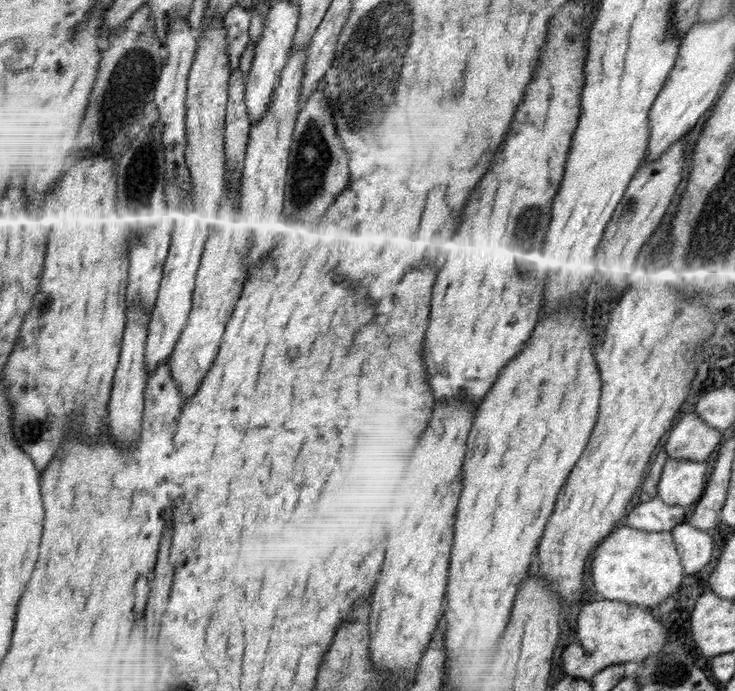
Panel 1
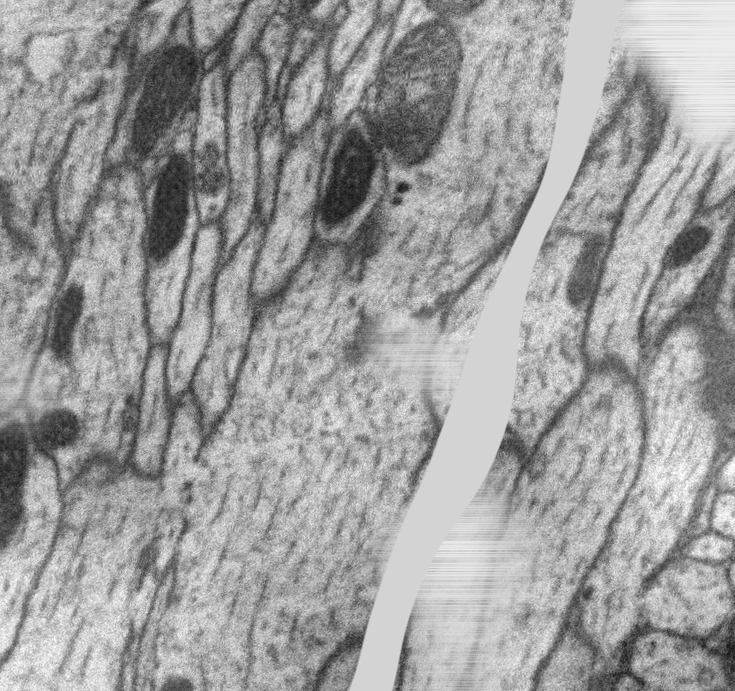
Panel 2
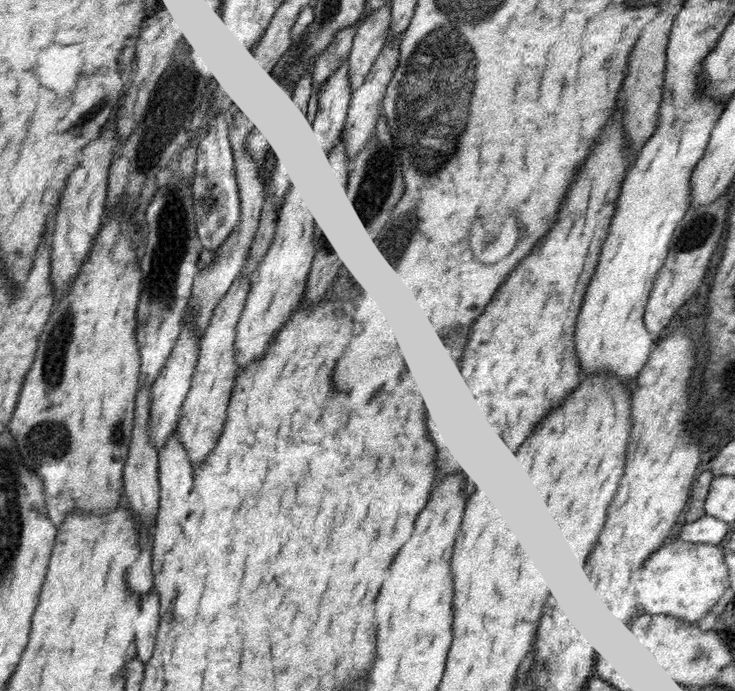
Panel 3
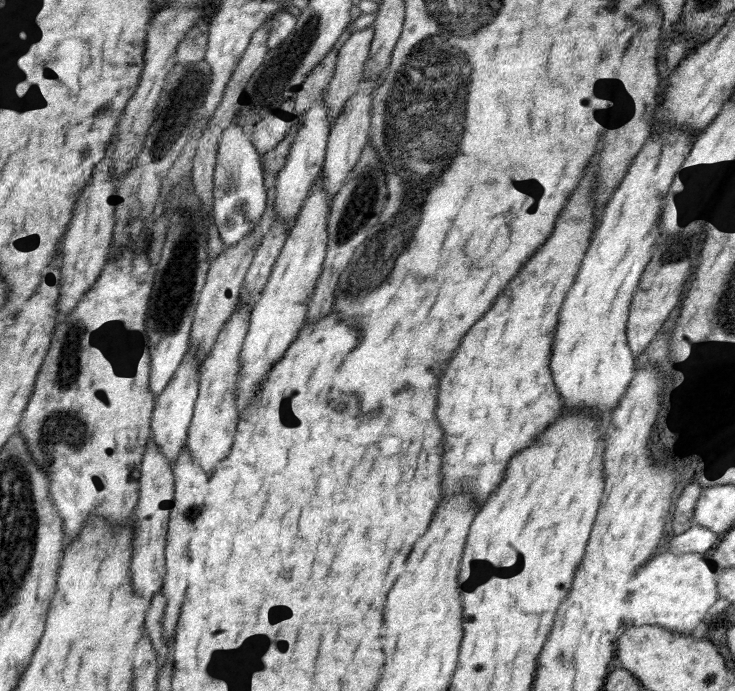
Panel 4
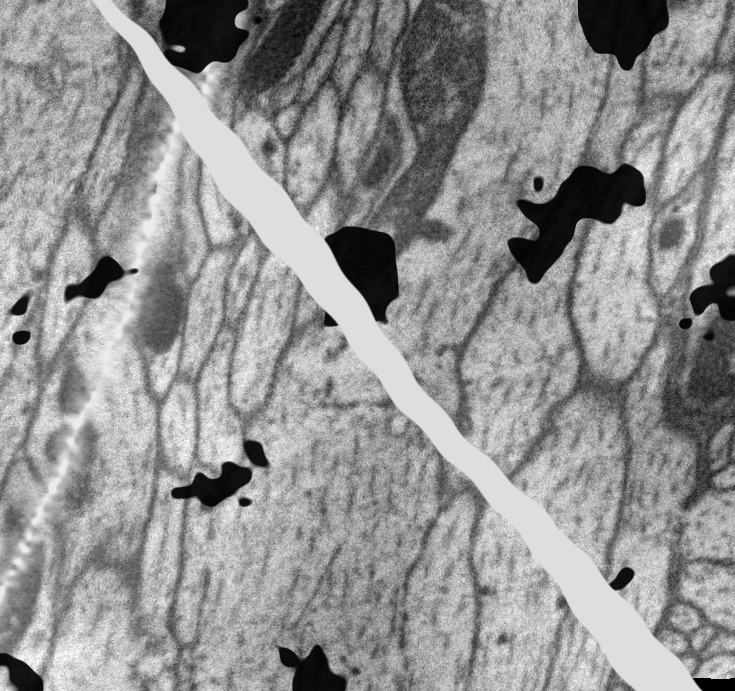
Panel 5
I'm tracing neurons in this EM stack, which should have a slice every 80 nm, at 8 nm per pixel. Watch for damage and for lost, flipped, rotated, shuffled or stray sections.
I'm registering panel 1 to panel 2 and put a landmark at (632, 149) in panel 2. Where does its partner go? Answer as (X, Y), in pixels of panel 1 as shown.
(557, 121)

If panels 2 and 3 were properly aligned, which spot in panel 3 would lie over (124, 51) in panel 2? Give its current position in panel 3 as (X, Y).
(132, 64)

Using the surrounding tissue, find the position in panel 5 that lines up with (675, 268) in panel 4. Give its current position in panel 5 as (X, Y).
(693, 203)

